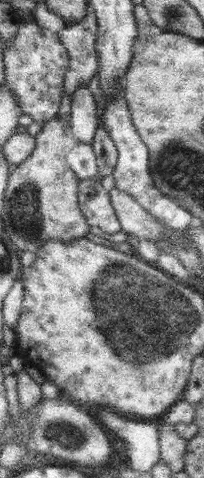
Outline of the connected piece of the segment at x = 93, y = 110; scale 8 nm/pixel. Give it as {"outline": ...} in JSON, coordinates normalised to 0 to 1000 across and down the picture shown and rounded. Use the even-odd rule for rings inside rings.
{"outline":[[[407,178],[358,197],[348,209],[343,262],[358,280],[412,299],[456,301],[485,264],[485,238],[475,238],[475,209],[431,182]]]}

